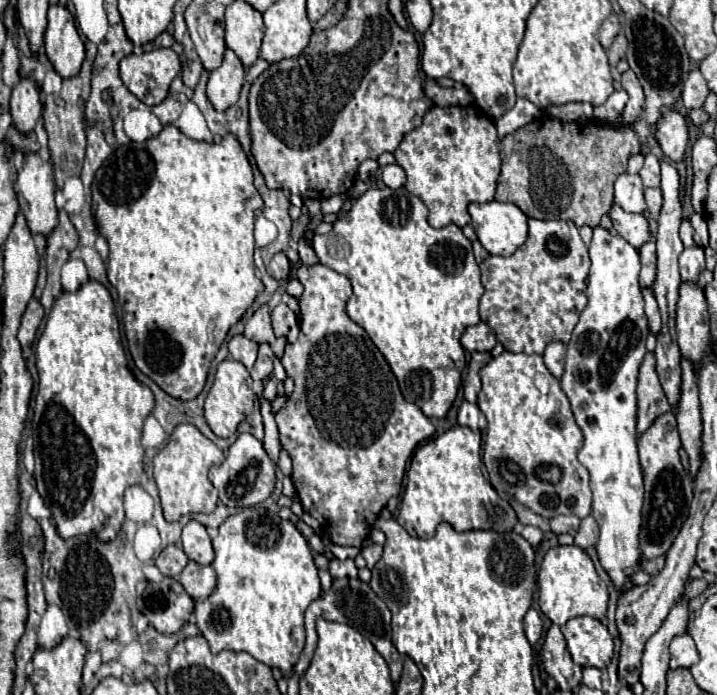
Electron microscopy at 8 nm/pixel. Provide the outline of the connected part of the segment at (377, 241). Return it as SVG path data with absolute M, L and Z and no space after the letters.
M369 187L351 203L351 209L333 223L329 233L313 237L313 249L319 263L349 277L355 297L353 303L347 303L347 315L367 331L375 347L383 353L399 381L403 397L419 405L427 417L445 417L455 401L461 371L465 369L465 349L459 337L465 327L481 321L477 307L483 285L479 281L479 265L473 257L471 241L457 225L433 229L427 223L427 207L405 187Z

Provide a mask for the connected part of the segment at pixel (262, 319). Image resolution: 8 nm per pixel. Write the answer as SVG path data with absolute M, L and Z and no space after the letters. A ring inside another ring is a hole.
M261 305L245 323L245 337L255 343L275 343L271 329L271 307Z

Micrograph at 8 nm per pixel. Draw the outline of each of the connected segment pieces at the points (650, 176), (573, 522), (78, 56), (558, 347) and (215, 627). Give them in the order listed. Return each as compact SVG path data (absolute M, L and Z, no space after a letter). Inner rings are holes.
M645 153L639 175L643 179L643 187L659 187L659 159L653 153Z
M559 515L559 517L553 517L551 519L551 531L555 535L561 535L561 533L569 533L575 537L577 529L579 529L579 523L581 519L575 517L575 515Z
M55 3L49 7L45 29L45 53L61 77L73 77L85 59L85 45L77 33L75 19L67 7Z
M553 341L547 345L545 353L543 353L543 361L547 365L547 369L551 371L551 375L555 375L557 379L563 375L563 365L565 365L565 349L567 345L565 343L559 343L559 341Z
M243 509L221 523L213 547L215 559L211 565L217 571L217 587L207 599L195 603L201 635L209 641L213 653L223 649L247 651L257 661L279 667L287 675L305 645L303 615L321 595L307 539L279 515L259 519L251 509Z

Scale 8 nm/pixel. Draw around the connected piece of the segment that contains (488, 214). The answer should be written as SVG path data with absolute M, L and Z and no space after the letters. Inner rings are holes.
M471 203L471 225L491 255L513 255L527 239L527 217L513 203Z

